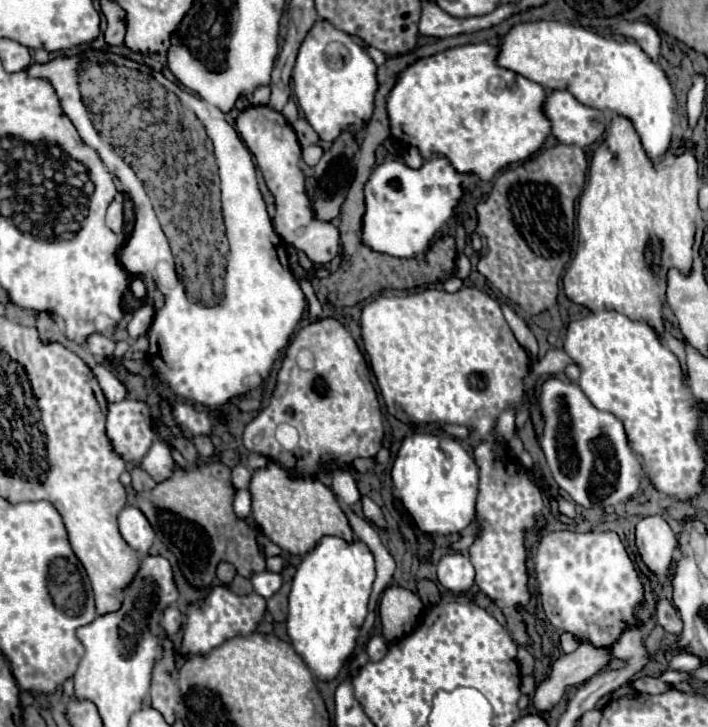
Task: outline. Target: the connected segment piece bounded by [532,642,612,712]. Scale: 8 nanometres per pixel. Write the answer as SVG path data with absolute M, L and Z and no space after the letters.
M582 642L578 650L556 658L550 676L536 688L536 694L532 698L536 710L550 710L554 704L560 702L568 684L584 684L588 678L604 670L610 660L612 646L592 646L590 642Z

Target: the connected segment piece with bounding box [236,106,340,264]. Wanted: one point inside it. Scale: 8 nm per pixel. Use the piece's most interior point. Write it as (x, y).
(266, 133)

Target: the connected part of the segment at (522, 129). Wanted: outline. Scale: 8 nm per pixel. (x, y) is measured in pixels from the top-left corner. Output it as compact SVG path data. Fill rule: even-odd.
M486 42L464 44L422 58L400 72L386 104L392 136L408 146L416 146L422 158L430 158L434 152L446 154L458 172L472 174L480 180L490 180L498 170L530 158L544 144L552 130L552 124L544 114L546 88L498 66L498 52L498 46Z

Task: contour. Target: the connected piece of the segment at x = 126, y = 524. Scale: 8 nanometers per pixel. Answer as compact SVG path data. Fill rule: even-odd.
M124 506L118 514L120 534L136 552L146 554L154 542L154 530L144 514L134 506Z

